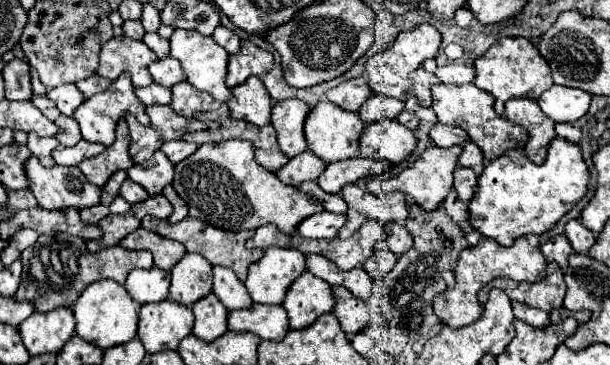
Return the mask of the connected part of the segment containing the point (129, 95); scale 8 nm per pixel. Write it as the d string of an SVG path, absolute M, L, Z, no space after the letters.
M127 73L119 75L119 79L115 79L111 83L111 87L103 93L97 93L93 95L91 99L85 99L77 109L75 109L75 121L79 121L79 129L81 129L81 135L85 141L93 141L93 143L101 143L101 145L111 145L115 141L115 127L117 127L117 121L121 117L125 117L127 113L135 115L135 119L141 123L141 125L147 125L149 123L149 115L145 113L145 105L139 103L137 95L135 95L135 87L131 83L131 77Z

